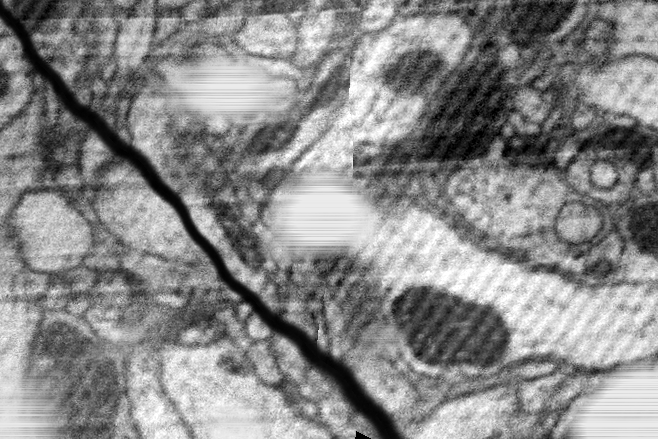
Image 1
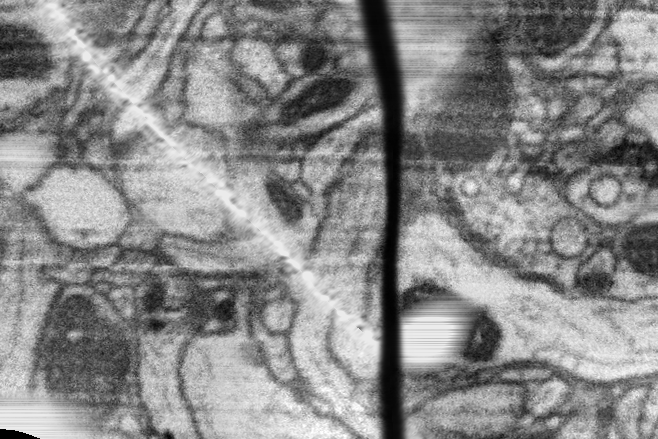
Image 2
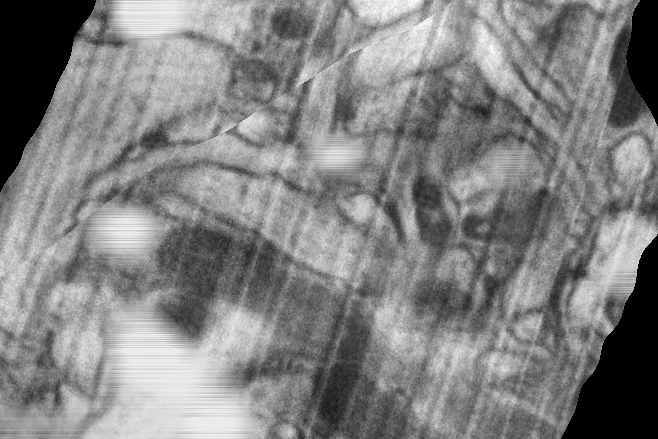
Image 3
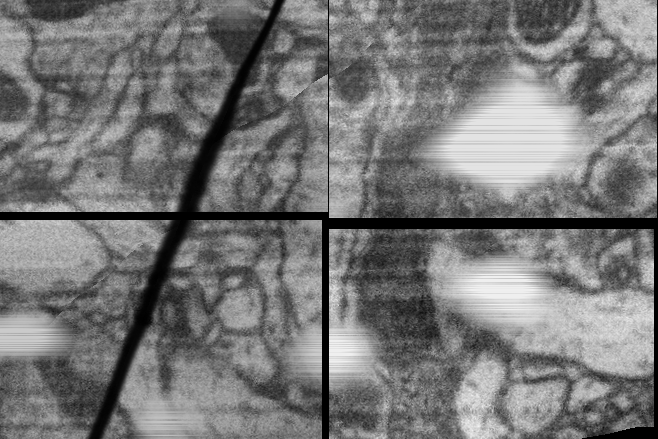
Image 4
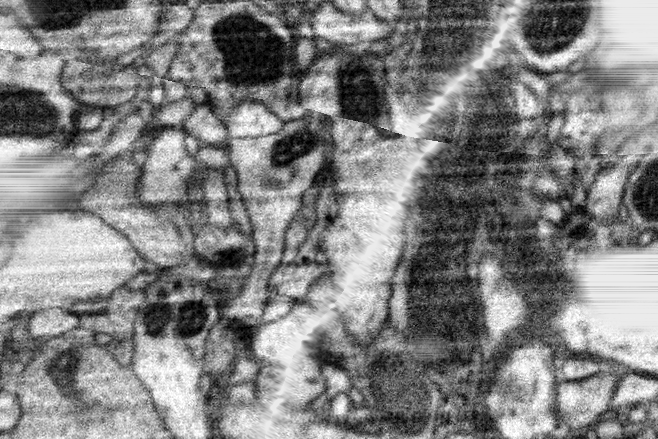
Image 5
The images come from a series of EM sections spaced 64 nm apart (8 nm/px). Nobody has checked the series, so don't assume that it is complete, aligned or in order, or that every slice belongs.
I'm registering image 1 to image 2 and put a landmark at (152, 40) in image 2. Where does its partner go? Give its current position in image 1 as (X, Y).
(99, 99)

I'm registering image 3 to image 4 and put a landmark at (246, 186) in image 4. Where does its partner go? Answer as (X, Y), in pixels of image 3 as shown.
(357, 171)

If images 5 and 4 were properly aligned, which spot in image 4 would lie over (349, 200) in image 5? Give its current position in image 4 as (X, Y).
(308, 163)

